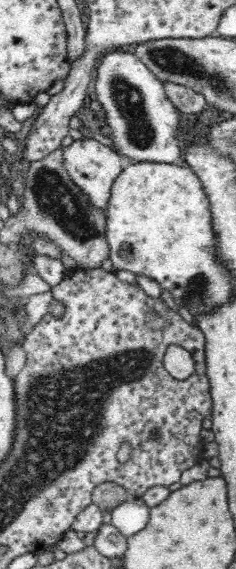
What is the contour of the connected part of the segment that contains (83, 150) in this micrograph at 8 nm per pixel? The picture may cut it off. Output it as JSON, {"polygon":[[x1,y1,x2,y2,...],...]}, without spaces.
{"polygon":[[89,138,76,139,65,147,64,162,71,179,90,197,90,202,105,211,112,183,126,165,124,159,114,153,110,147,104,146,94,138]]}

